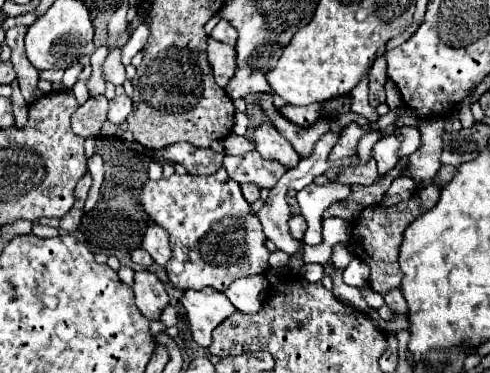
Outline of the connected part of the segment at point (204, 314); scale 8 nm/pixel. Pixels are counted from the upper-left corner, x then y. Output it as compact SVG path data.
M188 289L188 293L182 295L182 305L186 309L192 337L204 349L212 343L212 331L236 311L226 295L216 293L216 289Z

